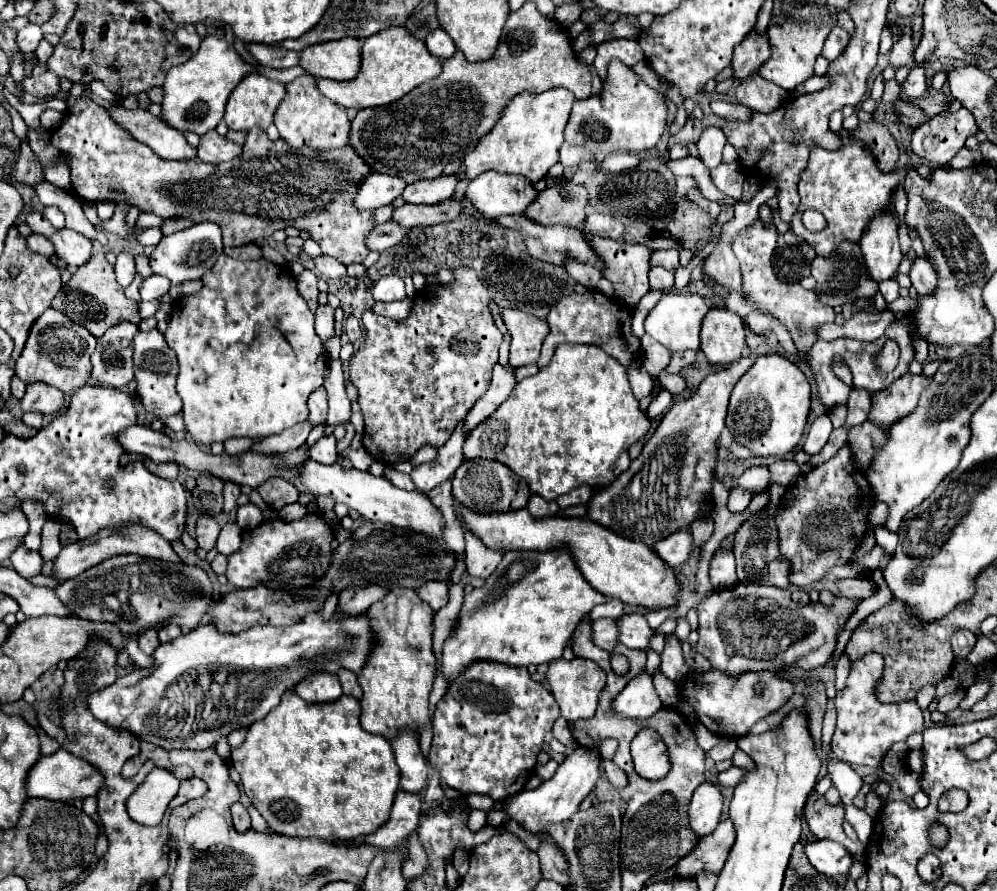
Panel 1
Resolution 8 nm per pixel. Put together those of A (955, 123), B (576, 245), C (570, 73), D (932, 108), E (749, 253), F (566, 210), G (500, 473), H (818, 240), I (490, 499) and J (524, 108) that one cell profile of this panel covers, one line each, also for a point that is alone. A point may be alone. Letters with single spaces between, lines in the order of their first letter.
A
B
C
D
E
F
G I
H
J

